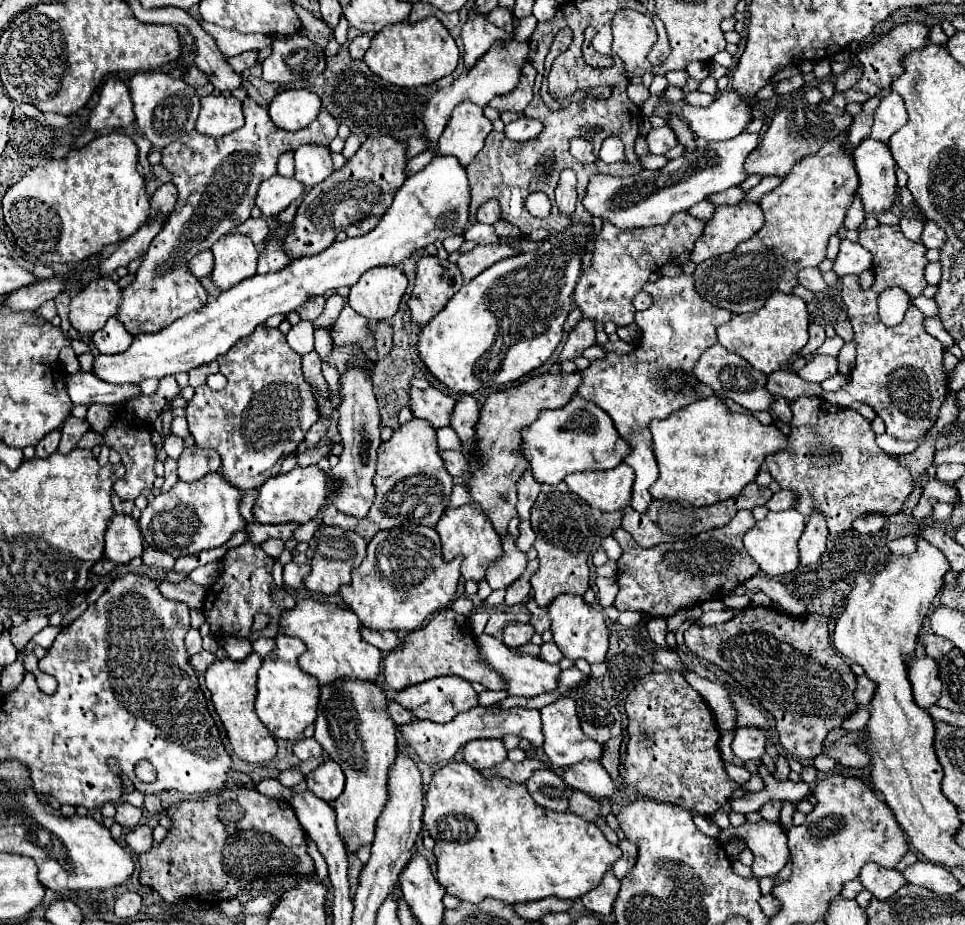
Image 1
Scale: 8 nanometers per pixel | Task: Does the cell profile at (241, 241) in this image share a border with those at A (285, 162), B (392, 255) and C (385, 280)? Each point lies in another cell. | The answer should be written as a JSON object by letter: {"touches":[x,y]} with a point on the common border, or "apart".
{"A":"apart","B":{"touches":[239,282]},"C":"apart"}

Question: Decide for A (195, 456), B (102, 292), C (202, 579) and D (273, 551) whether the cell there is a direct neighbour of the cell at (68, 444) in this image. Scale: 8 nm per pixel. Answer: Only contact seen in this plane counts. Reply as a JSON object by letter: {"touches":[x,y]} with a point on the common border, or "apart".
{"A":"apart","B":"apart","C":"apart","D":"apart"}

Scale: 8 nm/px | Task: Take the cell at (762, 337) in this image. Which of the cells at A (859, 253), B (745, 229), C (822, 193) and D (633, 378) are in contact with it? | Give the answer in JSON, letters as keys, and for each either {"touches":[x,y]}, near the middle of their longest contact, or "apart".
{"A":"apart","B":"apart","C":{"touches":[764,303]},"D":{"touches":[720,325]}}

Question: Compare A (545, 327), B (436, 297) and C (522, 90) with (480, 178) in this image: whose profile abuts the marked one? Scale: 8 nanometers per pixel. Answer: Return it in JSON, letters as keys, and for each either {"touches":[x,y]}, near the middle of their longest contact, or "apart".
{"A":{"touches":[571,226]},"B":"apart","C":{"touches":[533,84]}}

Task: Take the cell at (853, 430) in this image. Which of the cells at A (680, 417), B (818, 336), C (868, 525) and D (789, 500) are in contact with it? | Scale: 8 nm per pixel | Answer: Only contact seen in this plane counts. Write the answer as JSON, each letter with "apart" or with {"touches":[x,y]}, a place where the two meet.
{"A":{"touches":[776,451]},"B":"apart","C":{"touches":[868,513]},"D":{"touches":[792,492]}}

